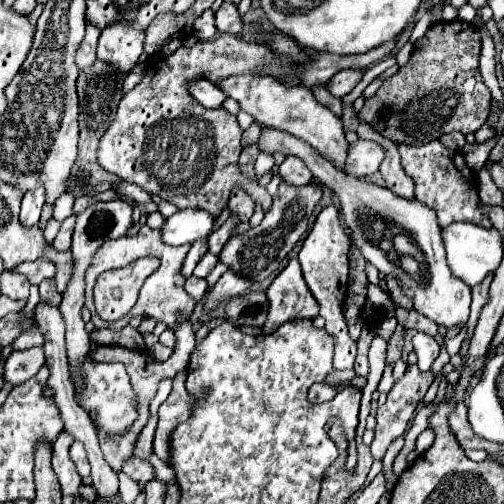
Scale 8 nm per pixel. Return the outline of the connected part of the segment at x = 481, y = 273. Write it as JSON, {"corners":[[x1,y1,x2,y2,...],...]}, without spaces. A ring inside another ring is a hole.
{"corners":[[455,222,443,228,441,234,447,250,447,264,453,276,461,278,469,286,481,284,489,274,497,270,503,260,503,234,497,228,481,228,469,222]]}

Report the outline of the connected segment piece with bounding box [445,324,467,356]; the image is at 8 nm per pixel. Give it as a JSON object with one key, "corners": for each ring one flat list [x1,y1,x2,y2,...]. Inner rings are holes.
{"corners":[[467,324,464,325,463,329,461,329,459,334,454,339,445,341,446,348,450,356,459,353,466,332,467,332]]}

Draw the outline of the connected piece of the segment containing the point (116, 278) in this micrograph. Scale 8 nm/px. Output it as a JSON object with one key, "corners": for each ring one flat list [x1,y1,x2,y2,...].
{"corners":[[139,258,125,268,109,270,97,278,95,310,103,320,119,320,137,302,143,280,159,268,157,258]]}

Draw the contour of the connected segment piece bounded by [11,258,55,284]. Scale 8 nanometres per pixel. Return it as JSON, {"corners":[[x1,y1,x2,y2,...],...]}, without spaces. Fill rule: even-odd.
{"corners":[[41,258,41,260,35,260,35,262,23,262,21,266,13,268,11,272,15,272,15,274,25,274,31,284,41,284,45,278,53,278,55,266,53,266,49,260]]}

